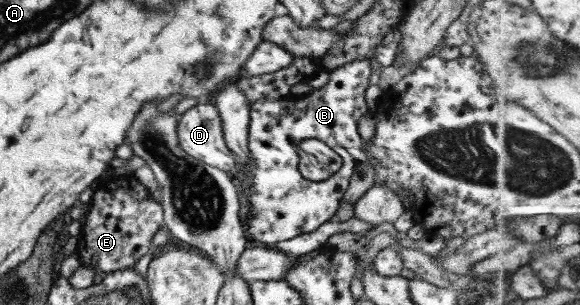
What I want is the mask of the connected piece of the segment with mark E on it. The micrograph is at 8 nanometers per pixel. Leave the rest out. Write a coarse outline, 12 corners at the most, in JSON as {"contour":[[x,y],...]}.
{"contour":[[132,174],[97,183],[73,251],[80,267],[133,268],[164,226]]}

